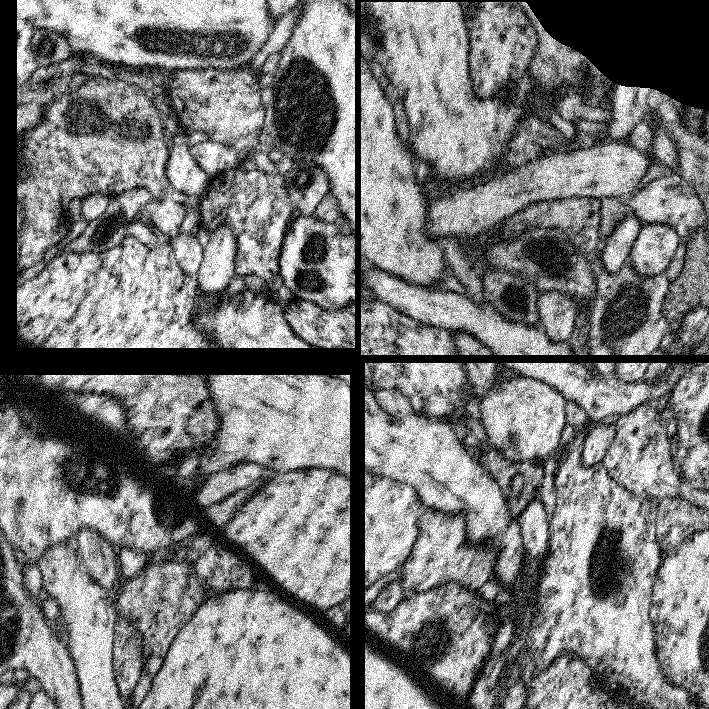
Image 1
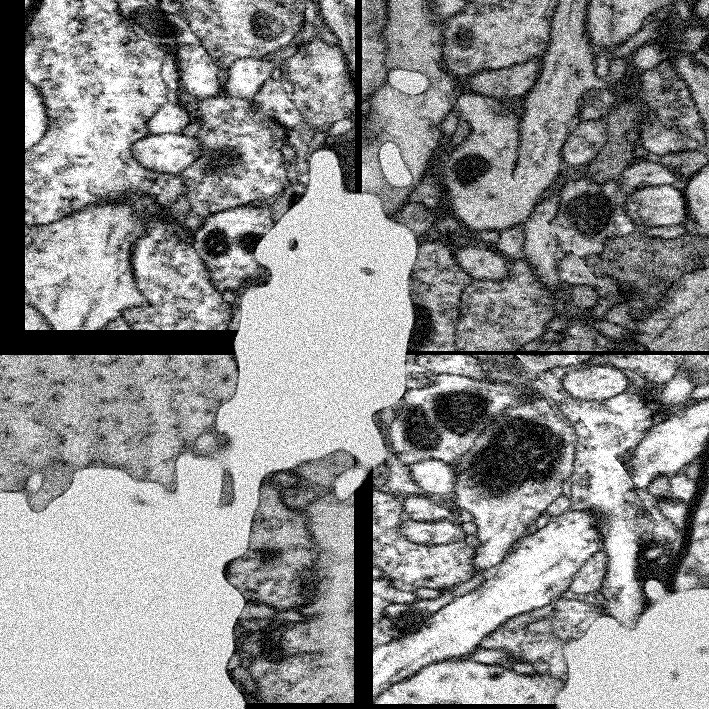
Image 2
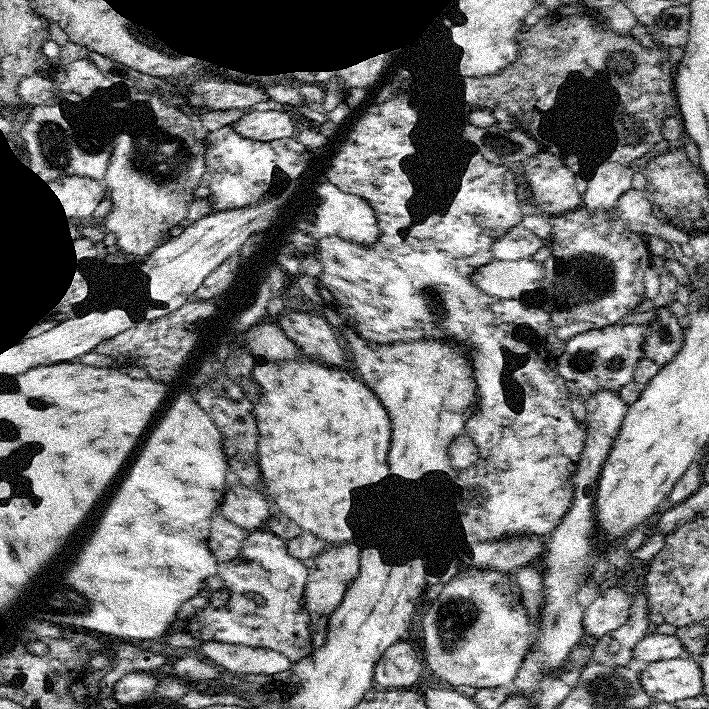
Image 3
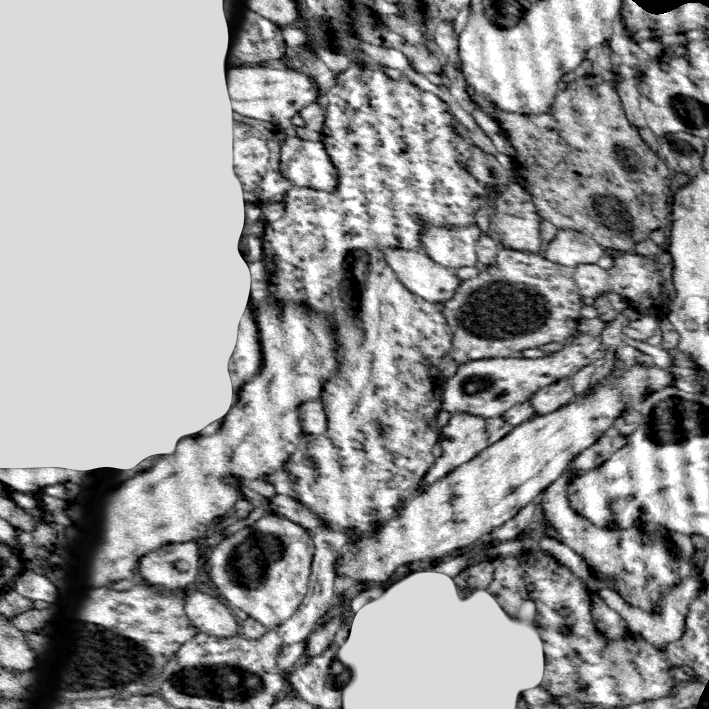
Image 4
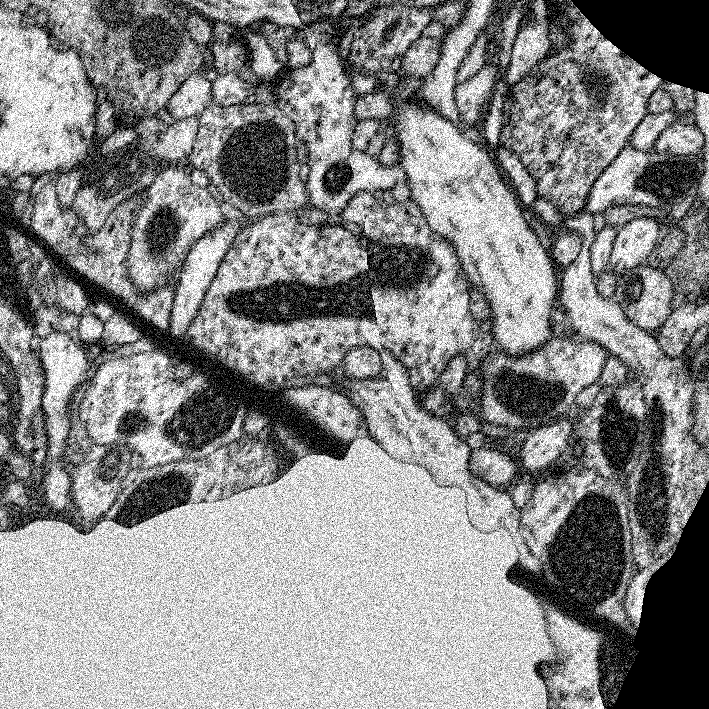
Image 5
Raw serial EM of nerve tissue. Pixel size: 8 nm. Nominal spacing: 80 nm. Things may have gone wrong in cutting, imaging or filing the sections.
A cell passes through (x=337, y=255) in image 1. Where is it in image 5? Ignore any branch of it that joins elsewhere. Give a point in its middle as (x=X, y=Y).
(x=319, y=98)

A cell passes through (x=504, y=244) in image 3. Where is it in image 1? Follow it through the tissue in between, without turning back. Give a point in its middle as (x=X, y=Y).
(x=190, y=254)

